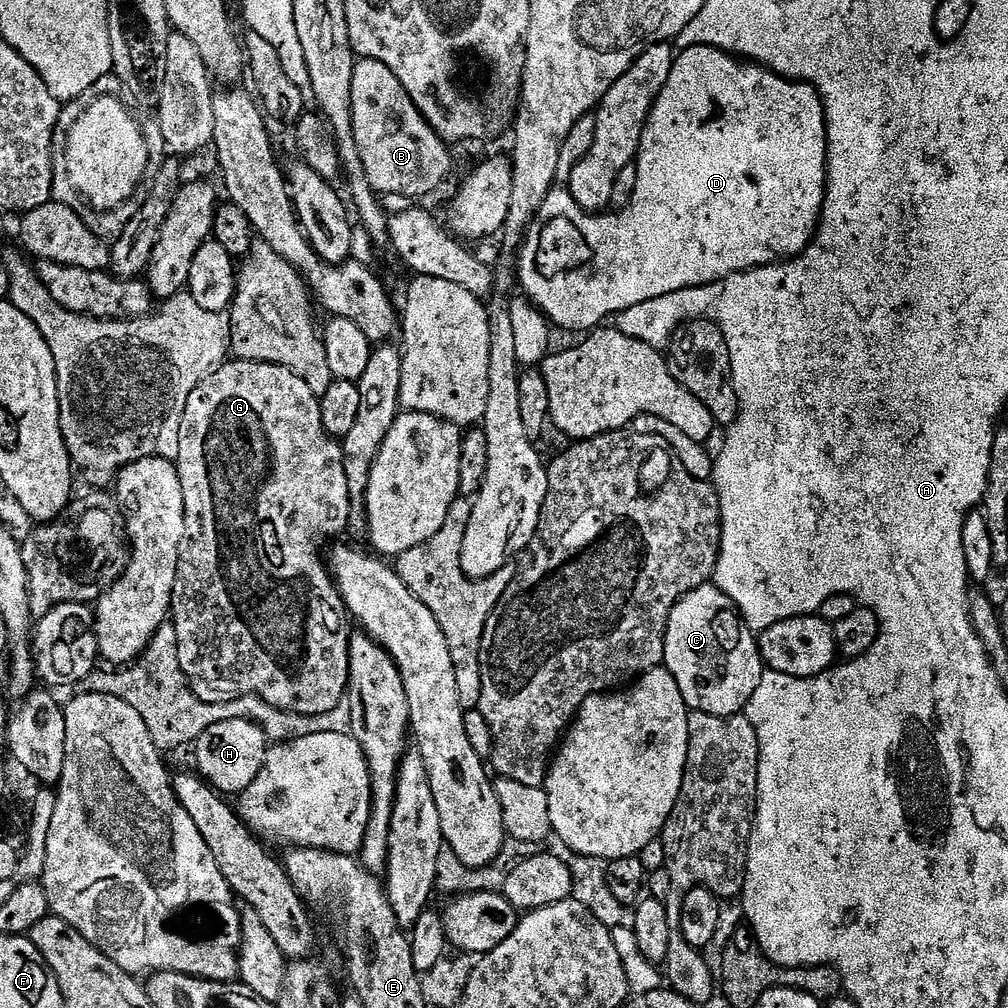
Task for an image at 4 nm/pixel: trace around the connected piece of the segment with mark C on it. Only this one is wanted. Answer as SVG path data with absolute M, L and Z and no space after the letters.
M712 582L687 592L670 610L664 635L663 667L674 674L674 682L678 682L678 690L682 690L682 698L692 712L705 712L715 716L743 713L748 707L748 699L752 697L754 690L758 690L758 682L766 671L757 637L740 617L732 599Z

